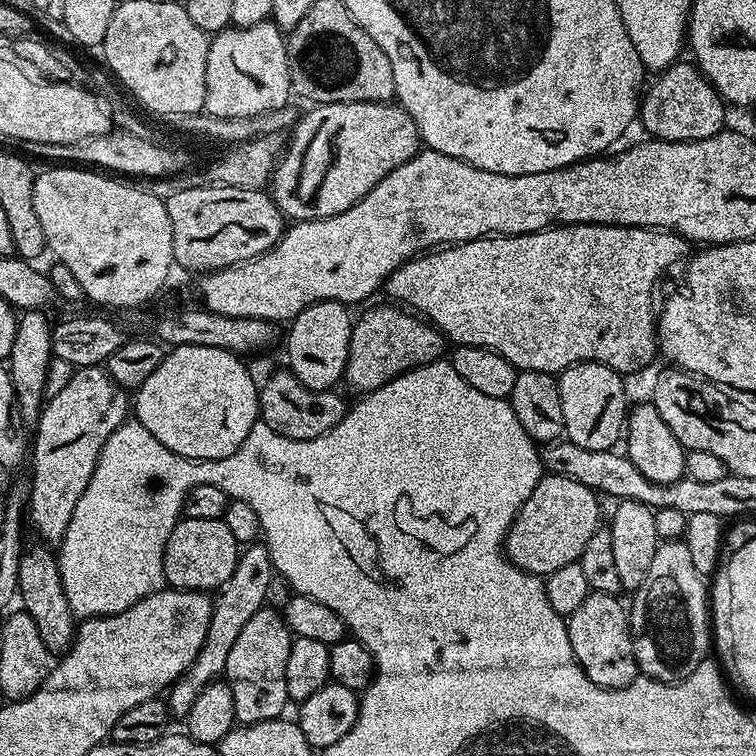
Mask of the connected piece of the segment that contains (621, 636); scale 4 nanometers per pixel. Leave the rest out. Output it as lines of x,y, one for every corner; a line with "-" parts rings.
589,591
586,602
582,602
582,606
578,606
578,610
574,610
574,614
570,614
566,618
568,637
570,638
570,646
574,650
574,658
582,666
586,678
590,678
590,682
603,688
625,688
630,686
630,682
634,682
638,675
632,631
628,621
629,609
626,607
625,601
623,604
620,599
619,595
611,596
610,594

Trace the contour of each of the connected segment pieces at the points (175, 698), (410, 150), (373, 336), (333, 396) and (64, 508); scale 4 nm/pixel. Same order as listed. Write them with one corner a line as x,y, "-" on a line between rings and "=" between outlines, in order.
253,542
241,551
234,574
230,574
230,578
226,578
224,585
215,593
210,630
206,630
206,642
202,642
202,650
198,650
198,658
194,658
187,672
167,693
166,703
173,717
187,717
190,706
194,706
194,700
198,698
200,691
213,680
223,677
226,657
230,655
230,649
234,647
238,634
242,634
246,622
250,622
250,618
254,618
254,614
258,614
258,610
265,607
267,600
264,599
272,588
272,576
276,575
277,570
272,565
267,543
=
395,103
317,104
311,110
299,117
290,132
293,146
304,152
300,172
288,172
280,162
270,181
272,200
289,221
321,220
350,210
390,170
421,151
420,131
414,118
=
384,302
381,308
362,313
353,323
343,383
348,383
354,391
360,392
356,394
373,392
403,372
441,359
445,355
444,344
446,337
427,320
403,307
=
290,370
276,372
268,381
259,385
260,393
260,420
270,426
278,434
295,440
309,440
318,438
329,432
338,422
342,422
348,413
349,401
339,396
339,391
329,390
319,392
310,390
298,382
298,378
=
100,366
77,367
66,387
47,397
40,409
40,418
35,421
36,436
34,432
30,444
32,484
26,505
31,527
32,524
36,527
37,534
41,536
39,539
45,545
59,545
67,537
70,518
74,518
78,498
82,498
82,490
86,490
94,474
94,466
102,446
106,446
106,438
110,438
110,434
114,434
114,430
118,430
129,416
129,393
119,388

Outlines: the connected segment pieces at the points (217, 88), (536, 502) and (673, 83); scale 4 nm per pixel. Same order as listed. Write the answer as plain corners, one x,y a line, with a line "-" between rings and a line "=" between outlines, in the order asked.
271,19
245,28
229,26
211,37
206,58
206,98
204,99
208,114
220,116
222,119
250,119
263,112
278,111
289,103
288,96
292,95
286,36
=
541,475
534,494
526,498
504,538
504,550
512,565
531,576
547,578
554,570
577,563
586,542
602,527
600,500
597,493
574,478
=
677,62
671,64
663,72
655,77
656,80
643,93
640,102
640,111
638,113
639,123
644,123
644,128
649,137
654,140
669,140
671,144
674,142
690,142
691,140
705,140
714,134
725,131
724,124
724,108
726,109
726,101
716,93
714,86
707,80
696,67
695,63

